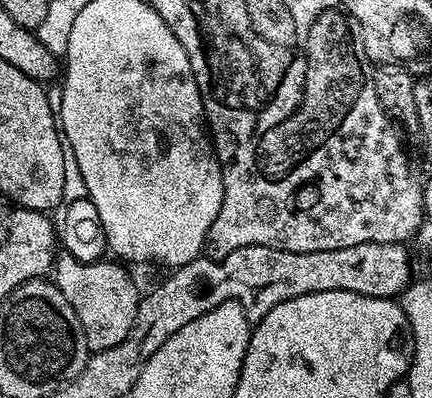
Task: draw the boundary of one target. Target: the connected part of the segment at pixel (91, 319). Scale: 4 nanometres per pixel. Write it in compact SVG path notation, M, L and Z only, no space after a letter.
M65 254L59 255L54 261L52 279L60 294L68 298L68 306L76 310L76 318L80 318L86 347L91 353L100 350L108 350L124 338L134 325L134 319L138 316L138 302L140 291L134 284L134 277L129 271L121 268L121 263L110 258L93 260L92 262L80 262L76 258Z

